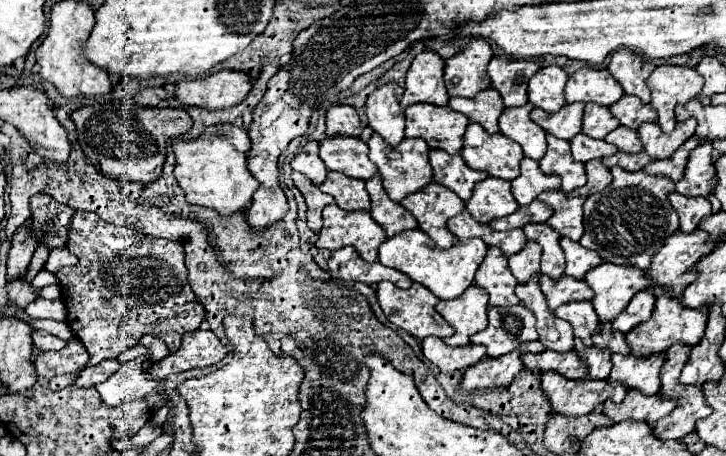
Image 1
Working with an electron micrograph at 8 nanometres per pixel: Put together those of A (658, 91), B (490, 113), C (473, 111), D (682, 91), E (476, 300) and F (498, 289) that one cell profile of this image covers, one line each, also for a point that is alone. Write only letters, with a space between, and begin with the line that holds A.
A D
B C
E
F

